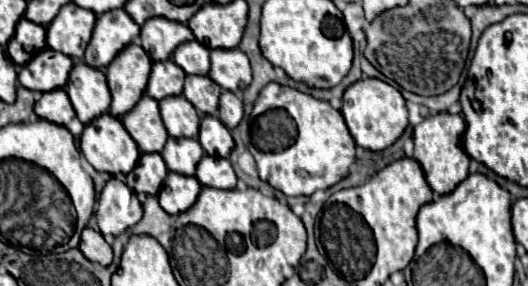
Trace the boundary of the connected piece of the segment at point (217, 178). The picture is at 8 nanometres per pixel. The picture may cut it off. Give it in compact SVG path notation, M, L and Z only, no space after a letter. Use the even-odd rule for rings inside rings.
M204 156L202 162L198 164L196 178L200 184L218 188L218 190L234 190L236 188L236 174L226 158L214 158L214 156Z

